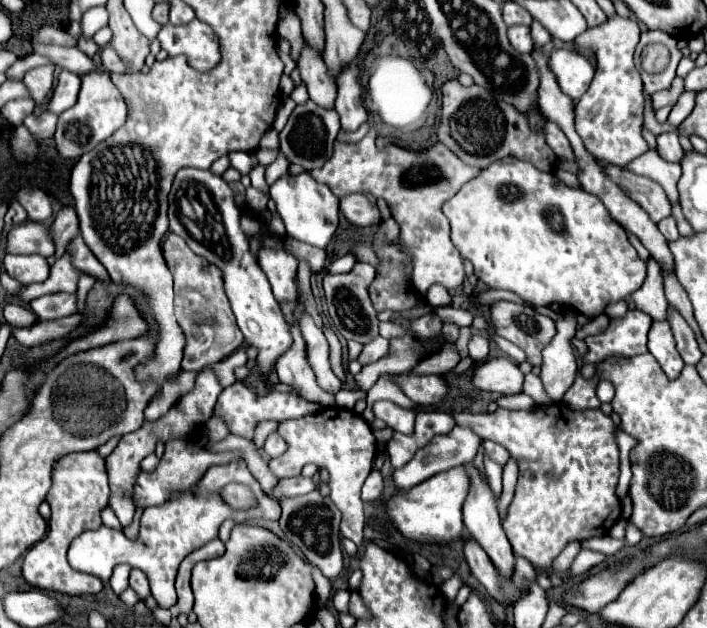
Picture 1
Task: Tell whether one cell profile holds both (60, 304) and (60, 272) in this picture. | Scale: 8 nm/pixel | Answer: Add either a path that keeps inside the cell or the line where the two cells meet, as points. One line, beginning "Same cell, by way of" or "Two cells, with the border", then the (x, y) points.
Two cells, with the border (27, 306), (33, 299), (38, 299), (45, 295), (66, 293), (76, 296)

